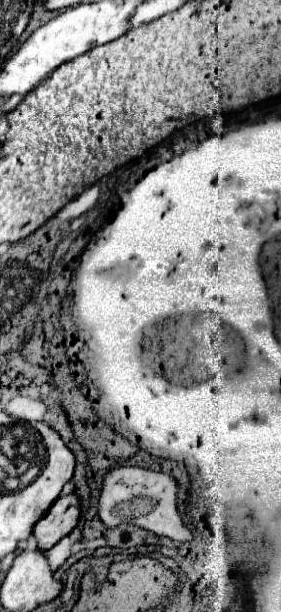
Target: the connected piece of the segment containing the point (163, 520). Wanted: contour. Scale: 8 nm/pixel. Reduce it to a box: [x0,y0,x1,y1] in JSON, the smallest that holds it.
[100,468,192,540]

